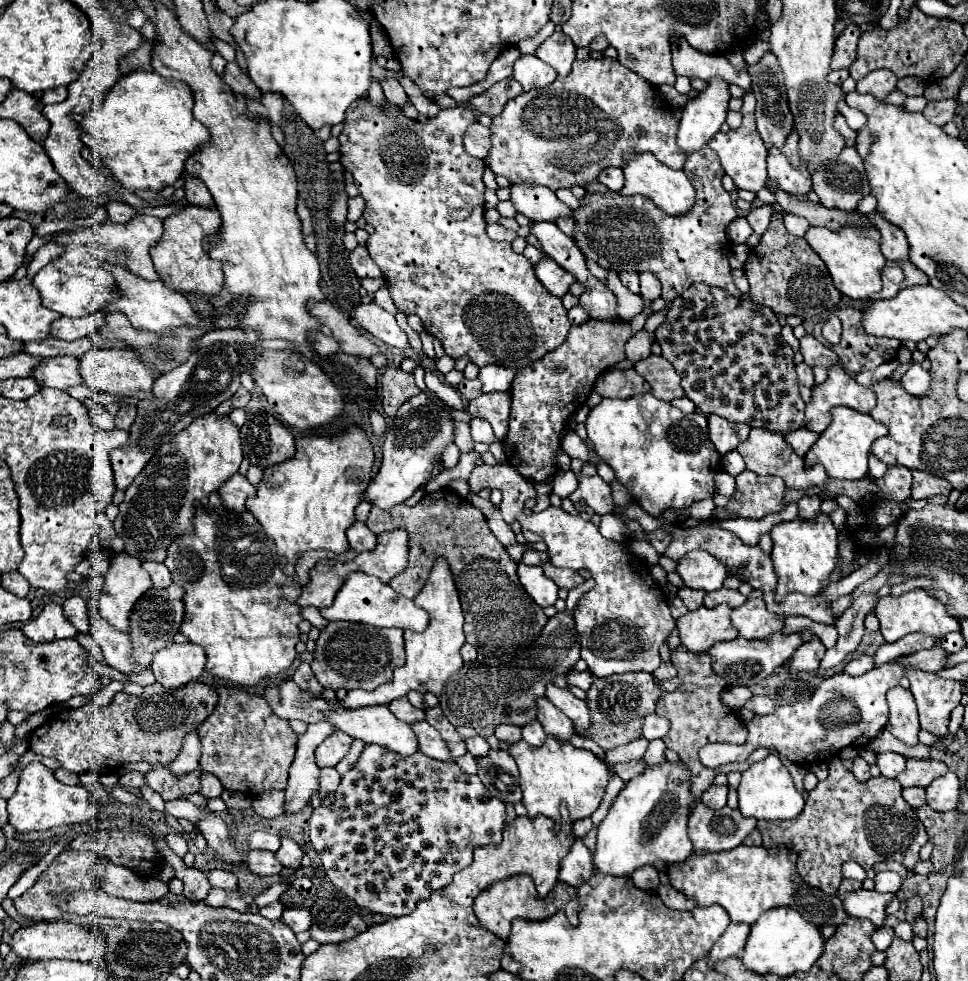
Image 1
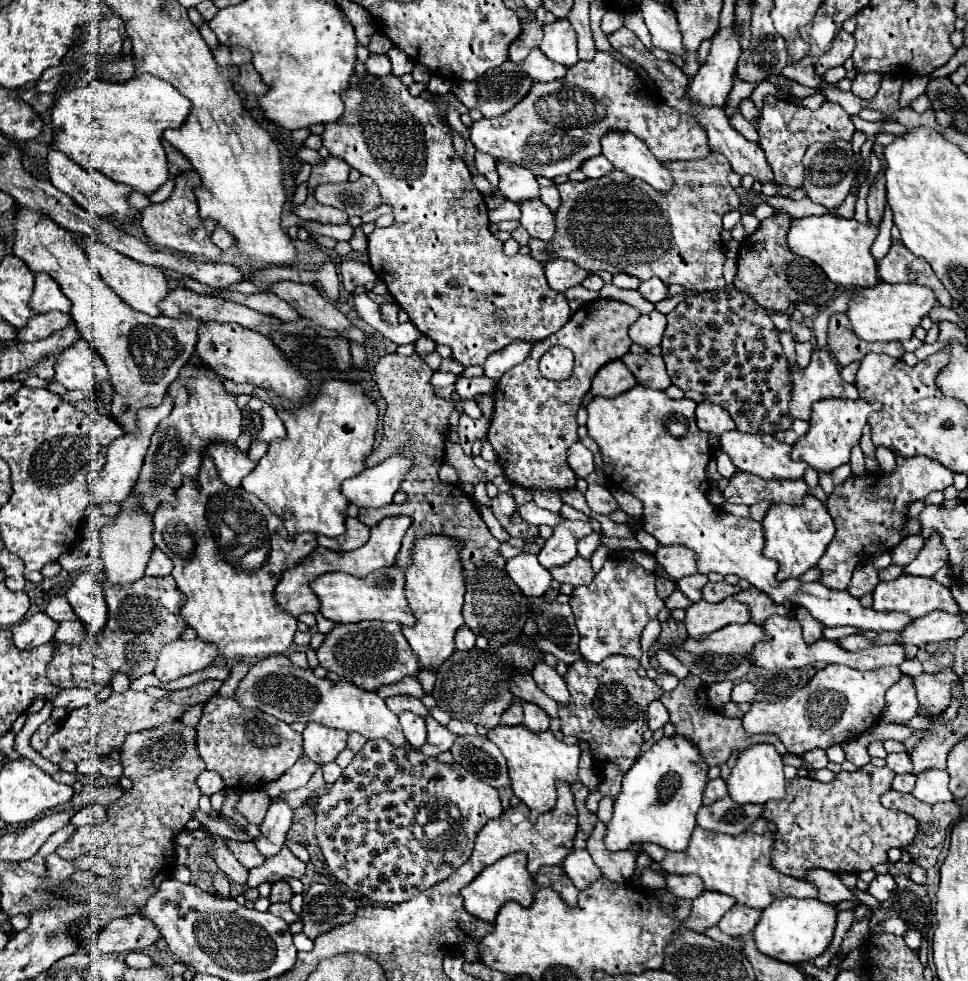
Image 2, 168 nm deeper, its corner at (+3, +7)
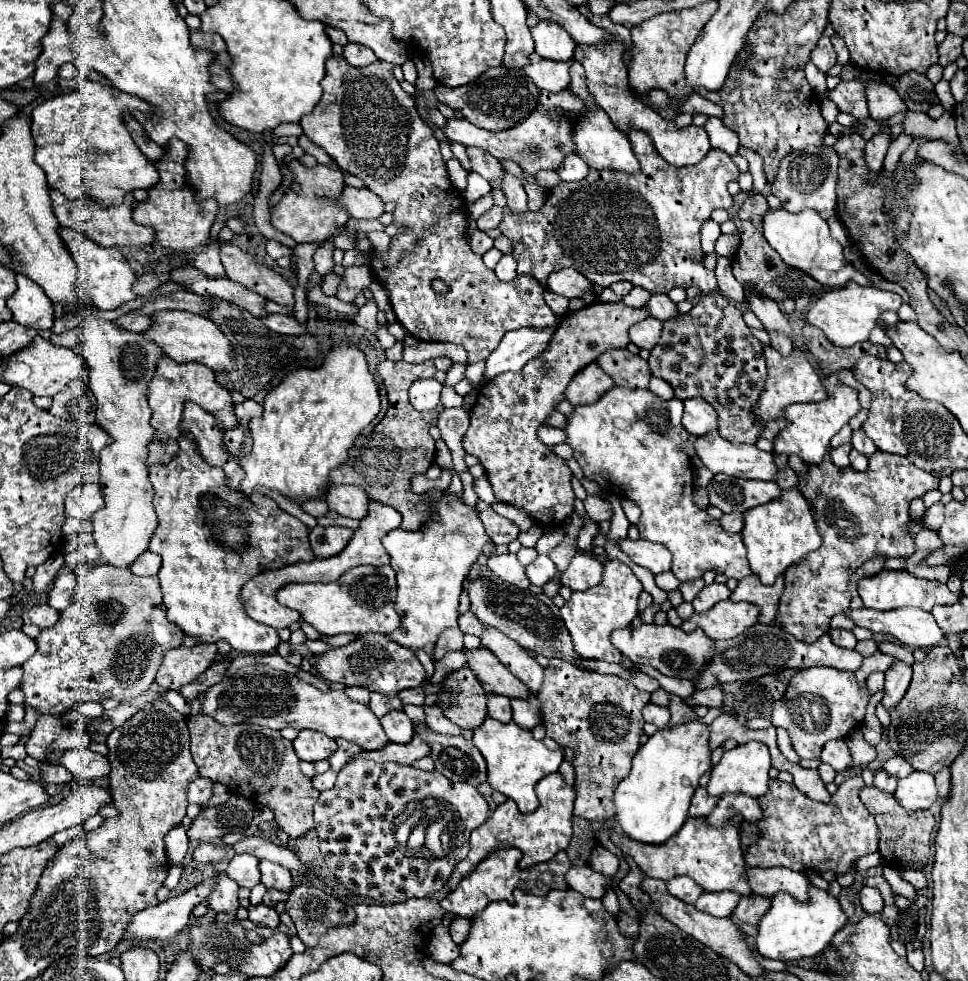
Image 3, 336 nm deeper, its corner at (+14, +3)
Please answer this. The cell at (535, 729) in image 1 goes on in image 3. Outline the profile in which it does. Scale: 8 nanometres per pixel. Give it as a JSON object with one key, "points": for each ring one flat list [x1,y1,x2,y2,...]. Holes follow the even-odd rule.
{"points":[[530,693,526,701,512,699,512,719,524,729,532,729,540,723,540,707,534,693]]}

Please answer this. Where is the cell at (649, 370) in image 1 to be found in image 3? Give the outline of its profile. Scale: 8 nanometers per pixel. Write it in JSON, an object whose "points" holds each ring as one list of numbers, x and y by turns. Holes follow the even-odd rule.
{"points":[[608,349,596,361,608,377,620,387,630,389,648,389,650,381,650,367,640,355,632,355,628,349]]}

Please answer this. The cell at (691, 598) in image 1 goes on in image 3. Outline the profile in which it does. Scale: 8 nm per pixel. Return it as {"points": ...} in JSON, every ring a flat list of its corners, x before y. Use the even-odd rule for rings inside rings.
{"points":[[694,579,694,581,680,583,680,591,682,591,682,595,684,595,684,601,692,601,704,585,706,585,704,579]]}

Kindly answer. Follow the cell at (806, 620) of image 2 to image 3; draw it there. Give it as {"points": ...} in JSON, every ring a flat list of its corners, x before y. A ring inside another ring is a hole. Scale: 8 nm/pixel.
{"points":[[876,451,874,457,870,457,868,461,868,469,862,473,852,467,836,467,830,459,830,453,826,453,822,465,808,465,808,473,798,475,798,489,812,505,816,527,822,537,822,547,814,553,808,553,802,565,790,565,790,569,786,569,786,587,778,601,778,615,774,617,776,625,804,643,814,643,818,637,822,637,830,629,830,619,838,613,844,613,850,607,852,595,848,591,848,583,850,575,858,567,862,567,868,559,878,555,910,557,916,551,914,535,910,533,910,501,914,497,922,497,932,489,938,489,938,481,938,477,914,467,906,457,884,451]]}

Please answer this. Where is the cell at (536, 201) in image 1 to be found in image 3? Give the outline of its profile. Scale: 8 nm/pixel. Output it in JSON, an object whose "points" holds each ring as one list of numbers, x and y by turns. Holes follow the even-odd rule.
{"points":[[468,147,466,153,468,153,470,167,472,167,474,173,482,175,488,181,494,181,494,179,502,181,504,169,500,167,500,163,498,163,496,157,490,157,490,153,486,153,484,149,478,149,478,147]]}

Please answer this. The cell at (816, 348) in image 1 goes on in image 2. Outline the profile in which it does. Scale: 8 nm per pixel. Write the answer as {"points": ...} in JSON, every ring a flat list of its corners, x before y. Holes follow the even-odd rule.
{"points":[[791,319,791,335,793,335,795,341,799,341,799,343,811,341,811,337,813,337,811,329,809,329,805,323,797,323,797,321,793,321,793,319]]}

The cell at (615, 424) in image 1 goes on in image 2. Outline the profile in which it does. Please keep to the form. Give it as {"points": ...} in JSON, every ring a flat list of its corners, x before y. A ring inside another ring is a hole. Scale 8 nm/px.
{"points":[[635,385,617,397,593,397,587,405,587,429,589,437,601,449,603,471,621,489,641,499,641,527,661,545,685,545,693,549,697,553,699,573,707,575,715,571,747,579,775,603,789,601,793,607,805,607,825,627,851,625,871,631,903,631,911,623,905,613,877,613,865,609,859,599,851,597,847,591,833,591,821,583,775,579,779,565,761,553,765,545,761,523,721,513,707,501,709,481,705,467,713,459,713,453,707,433,697,427,695,407,697,403,691,399,673,401,663,391,643,385]]}

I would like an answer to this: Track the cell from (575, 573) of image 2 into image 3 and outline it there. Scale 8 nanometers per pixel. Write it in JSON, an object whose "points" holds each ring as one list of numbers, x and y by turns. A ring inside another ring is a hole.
{"points":[[578,553,570,567,562,573,562,585,570,587,572,591,586,591,596,587,602,581,602,563,596,557]]}

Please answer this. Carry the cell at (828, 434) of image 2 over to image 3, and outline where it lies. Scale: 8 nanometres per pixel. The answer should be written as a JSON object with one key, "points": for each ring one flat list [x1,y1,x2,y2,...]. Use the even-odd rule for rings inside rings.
{"points":[[836,373,822,377,822,383,828,393,826,401,806,403,806,405,788,405,784,409,786,427,774,439,774,453,798,455,798,457,802,457,802,461,806,461,810,465,818,465,830,447,830,439,850,421,850,417,854,417,854,413,858,413,860,405,858,405,856,389,842,385,838,381]]}

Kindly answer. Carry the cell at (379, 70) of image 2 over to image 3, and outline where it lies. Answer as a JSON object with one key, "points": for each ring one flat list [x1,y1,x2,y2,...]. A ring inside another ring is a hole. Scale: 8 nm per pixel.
{"points":[[356,43,344,45,342,55,344,55,344,59,346,59,350,65,354,65,354,67,366,67,366,65,370,65,370,63,376,61,376,57,374,57,374,53,372,53,370,47,366,47,366,45,356,45]]}

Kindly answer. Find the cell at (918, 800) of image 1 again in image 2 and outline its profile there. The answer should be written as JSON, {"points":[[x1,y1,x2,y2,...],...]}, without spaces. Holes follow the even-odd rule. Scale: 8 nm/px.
{"points":[[913,773,895,775,895,779,893,779,893,789,901,791,901,793,911,793,913,785,915,785,915,775]]}

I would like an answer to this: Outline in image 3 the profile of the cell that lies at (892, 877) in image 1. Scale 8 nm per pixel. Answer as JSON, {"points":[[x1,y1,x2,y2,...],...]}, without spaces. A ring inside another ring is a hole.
{"points":[[862,887,858,897,860,897,860,905,866,913,880,913,884,907,884,901,882,901,882,895,878,893,878,889]]}

